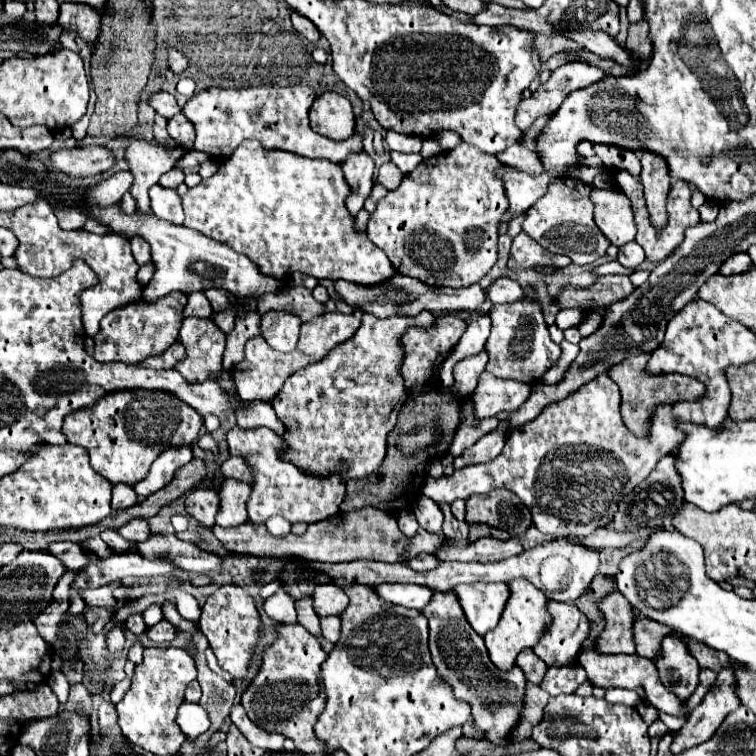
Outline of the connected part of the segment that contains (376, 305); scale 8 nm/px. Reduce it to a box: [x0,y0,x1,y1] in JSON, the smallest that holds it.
[334,273,486,319]

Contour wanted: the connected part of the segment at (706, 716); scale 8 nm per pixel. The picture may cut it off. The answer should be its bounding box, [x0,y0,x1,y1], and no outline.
[670,667,740,755]

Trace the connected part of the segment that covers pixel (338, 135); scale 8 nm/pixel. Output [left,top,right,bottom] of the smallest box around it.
[310,91,356,141]

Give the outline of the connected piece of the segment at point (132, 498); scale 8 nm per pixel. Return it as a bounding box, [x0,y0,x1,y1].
[112,485,138,509]

